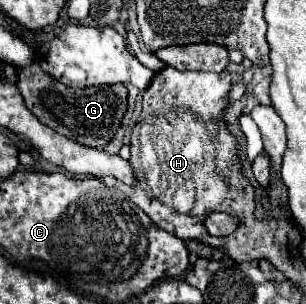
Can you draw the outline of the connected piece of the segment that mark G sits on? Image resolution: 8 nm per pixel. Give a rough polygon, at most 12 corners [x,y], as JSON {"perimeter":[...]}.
{"perimeter":[[18,70],[28,110],[78,144],[106,146],[128,108],[124,84],[70,88]]}

